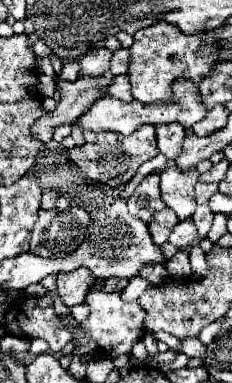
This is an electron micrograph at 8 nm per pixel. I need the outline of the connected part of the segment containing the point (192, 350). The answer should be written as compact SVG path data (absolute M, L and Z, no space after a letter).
M198 338L182 340L182 352L190 358L204 358L206 356L206 344L202 344Z

